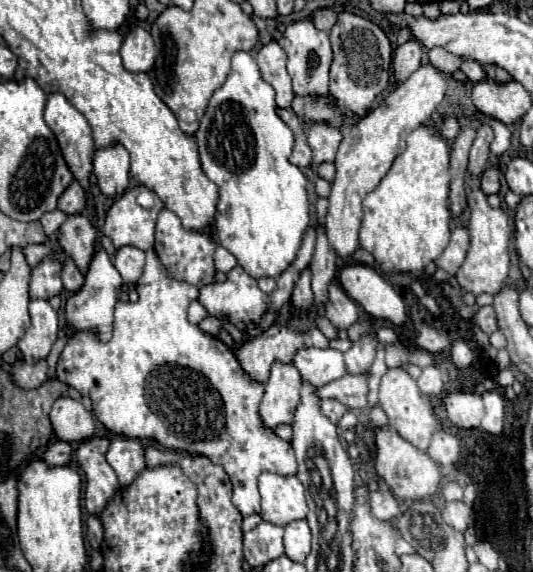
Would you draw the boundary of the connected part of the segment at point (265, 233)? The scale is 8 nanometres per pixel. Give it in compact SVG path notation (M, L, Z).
M234 52L232 70L226 82L212 94L206 114L196 130L196 142L200 148L200 162L206 176L220 188L218 214L216 214L216 236L218 242L230 250L238 264L254 278L280 276L296 258L302 236L308 228L308 196L306 176L298 166L290 164L288 156L294 146L292 130L278 118L274 88L262 80L260 68L250 52Z

